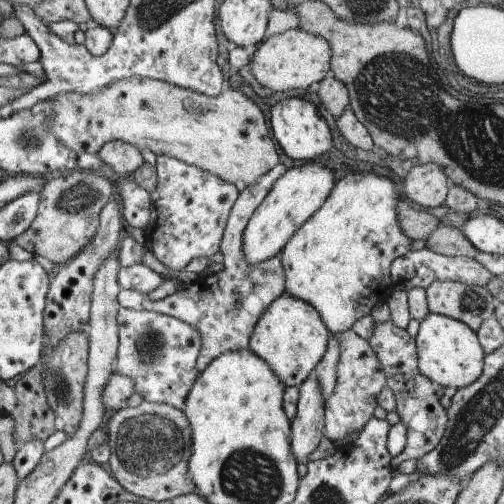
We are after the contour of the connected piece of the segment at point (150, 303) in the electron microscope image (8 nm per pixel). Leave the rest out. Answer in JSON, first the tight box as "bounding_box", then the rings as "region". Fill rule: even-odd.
{"bounding_box":[117,165,286,373],"region":[[[277,165],[255,185],[248,186],[240,192],[239,201],[235,203],[227,222],[226,233],[219,250],[224,257],[225,269],[222,272],[199,278],[191,277],[184,289],[163,300],[150,300],[148,293],[140,293],[133,289],[122,289],[117,297],[123,308],[152,310],[193,325],[203,339],[202,353],[198,359],[199,373],[207,370],[222,354],[248,349],[259,319],[271,307],[273,301],[286,293],[285,270],[279,255],[252,267],[246,262],[243,254],[243,233],[249,220],[249,212],[263,205],[276,182],[285,173],[286,166]]]}

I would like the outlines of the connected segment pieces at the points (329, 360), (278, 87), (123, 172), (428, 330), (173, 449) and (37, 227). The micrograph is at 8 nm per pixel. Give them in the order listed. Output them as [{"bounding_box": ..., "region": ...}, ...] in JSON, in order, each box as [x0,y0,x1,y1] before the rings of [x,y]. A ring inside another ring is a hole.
[{"bounding_box":[311,334,342,402],"region":[[[331,334],[323,361],[316,366],[314,373],[311,374],[318,380],[320,387],[323,387],[325,402],[334,393],[335,383],[338,381],[338,365],[341,357],[342,347],[340,347],[339,339],[336,335]]]},{"bounding_box":[251,28,331,93],"region":[[[299,28],[291,29],[260,44],[251,61],[252,75],[274,93],[308,89],[311,84],[323,81],[331,70],[330,52],[331,46],[326,39]]]},{"bounding_box":[98,140,144,176],"region":[[[120,140],[104,144],[98,156],[120,176],[131,176],[144,162],[140,149]]]},{"bounding_box":[414,312,486,390],"region":[[[430,312],[427,318],[419,322],[419,332],[414,338],[418,348],[419,372],[431,382],[445,389],[451,386],[458,390],[471,386],[483,375],[486,352],[479,336],[466,323]]]},{"bounding_box":[108,401,196,501],"region":[[[143,401],[140,406],[126,407],[109,417],[108,435],[110,438],[111,458],[109,471],[115,480],[132,495],[150,501],[166,501],[181,495],[195,493],[196,486],[188,475],[188,466],[192,453],[191,428],[187,416],[175,407]]]},{"bounding_box":[13,172,119,266],"region":[[[70,172],[60,178],[46,178],[40,193],[39,210],[28,230],[13,242],[34,257],[42,256],[54,265],[60,266],[78,255],[98,233],[99,218],[103,207],[112,200],[118,200],[119,187],[112,178],[96,172]]]}]

